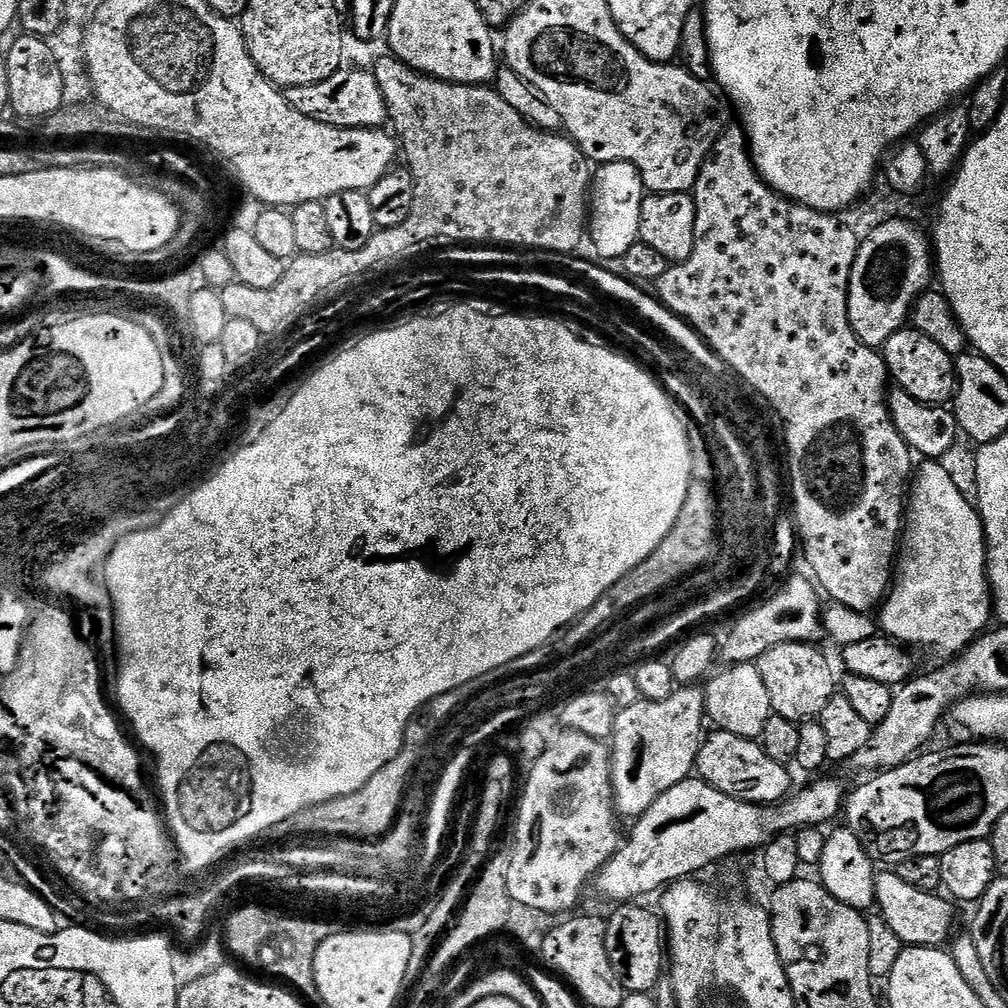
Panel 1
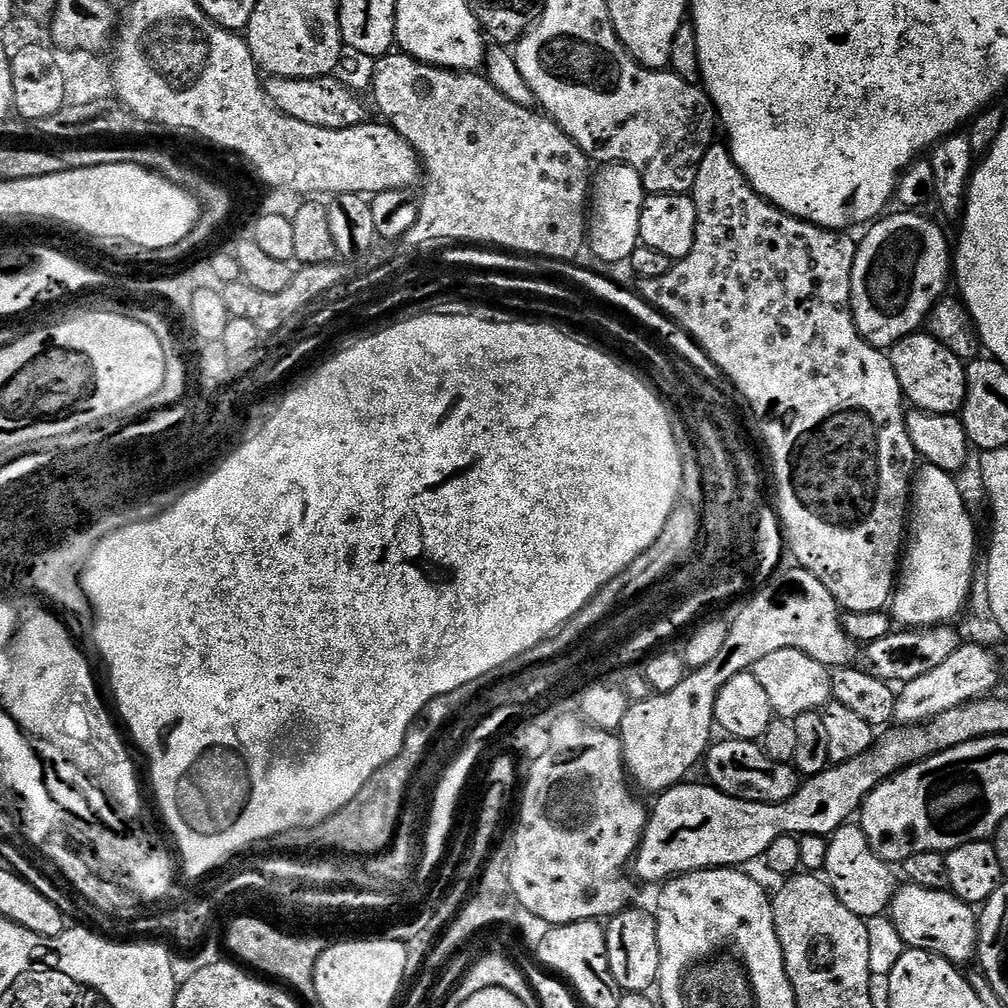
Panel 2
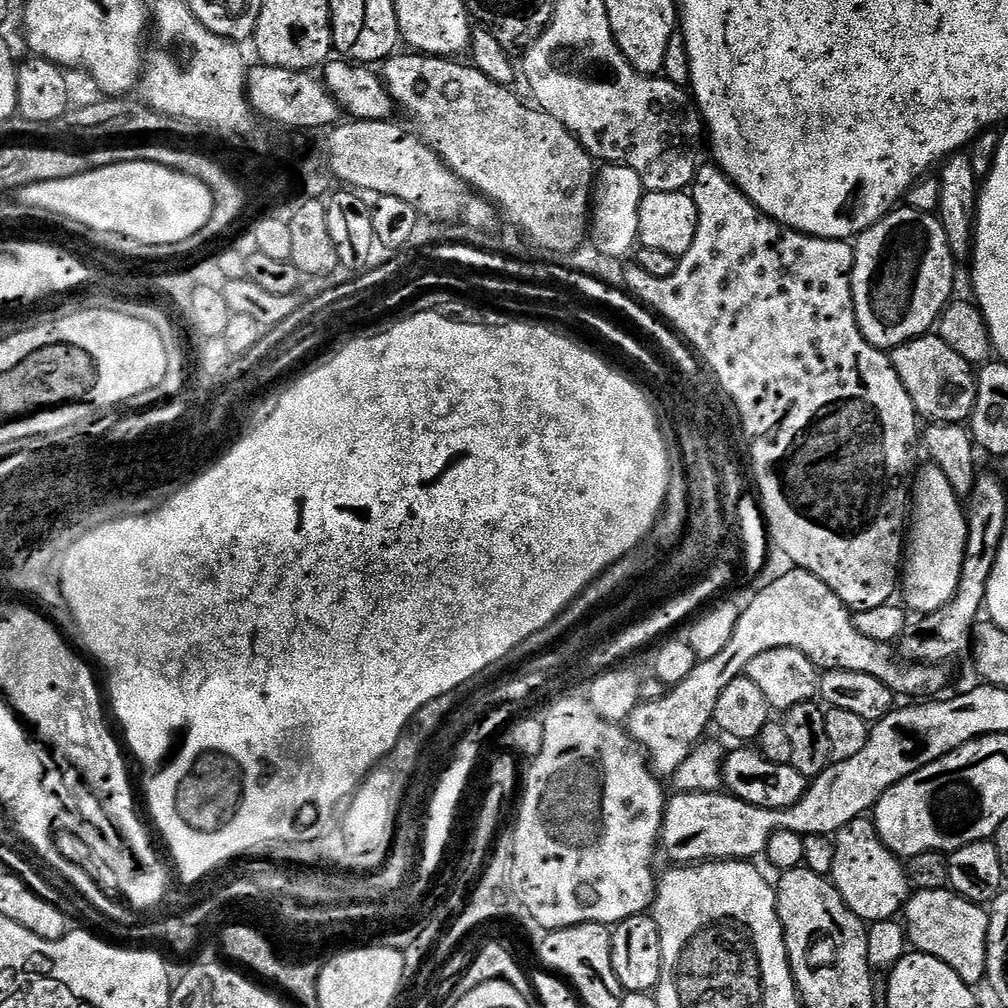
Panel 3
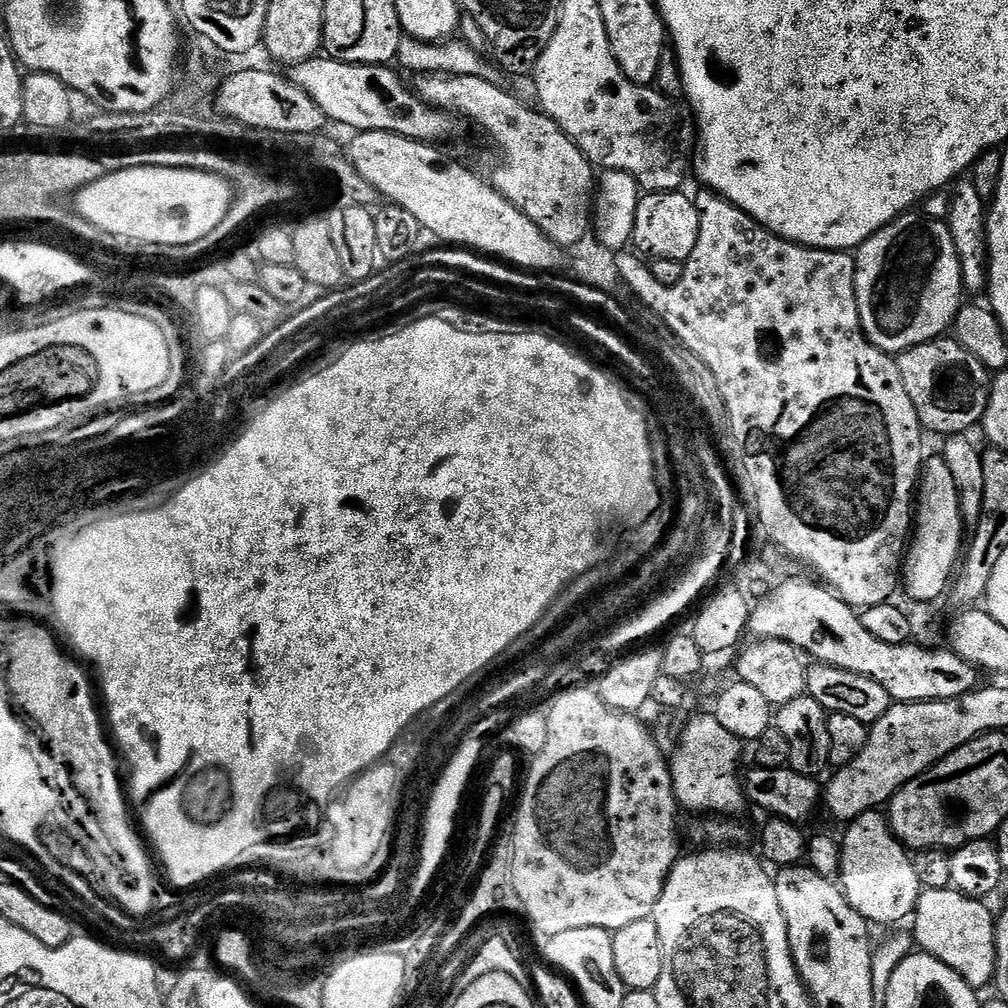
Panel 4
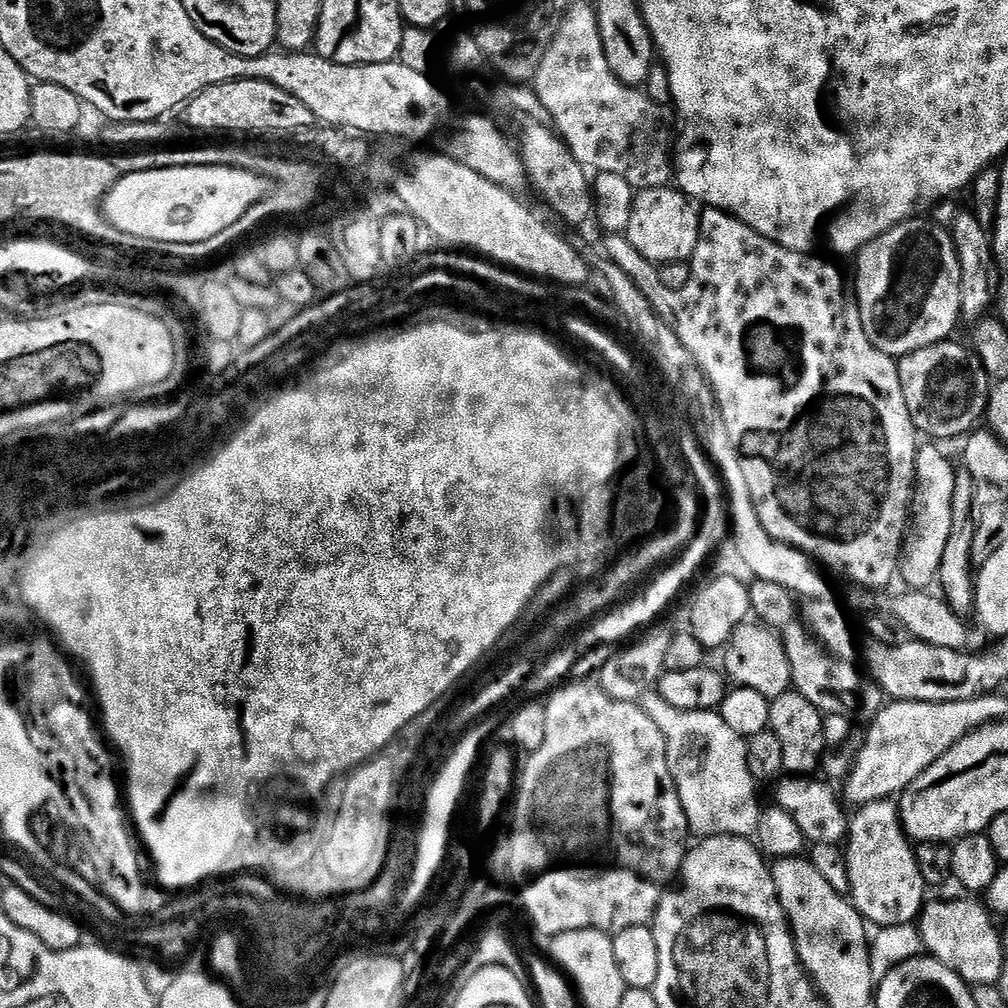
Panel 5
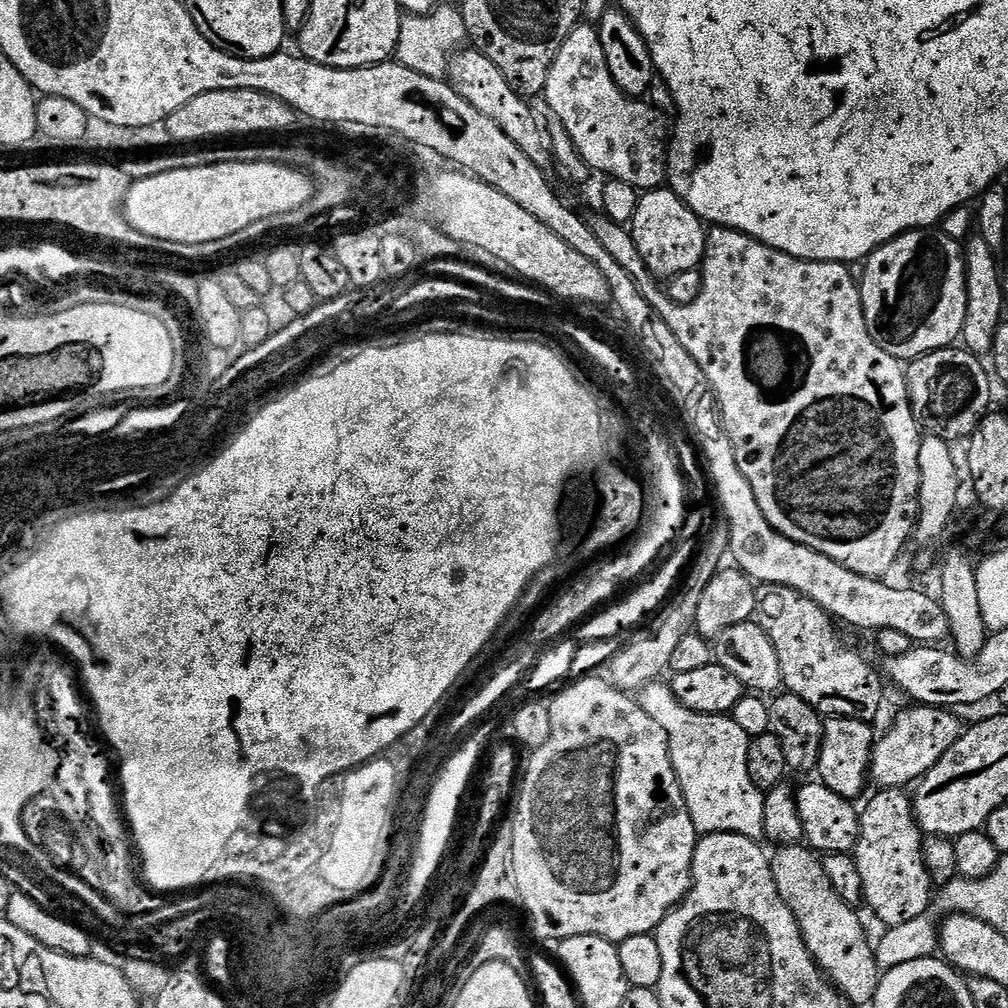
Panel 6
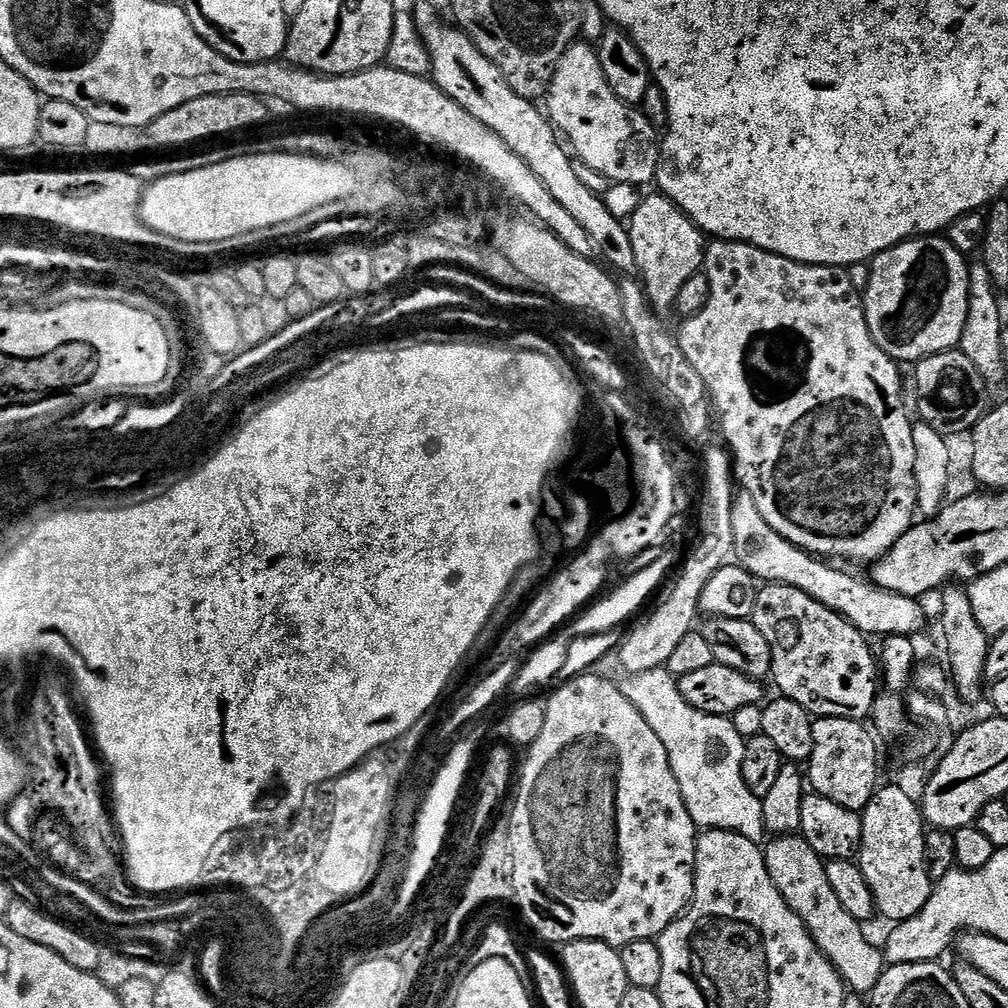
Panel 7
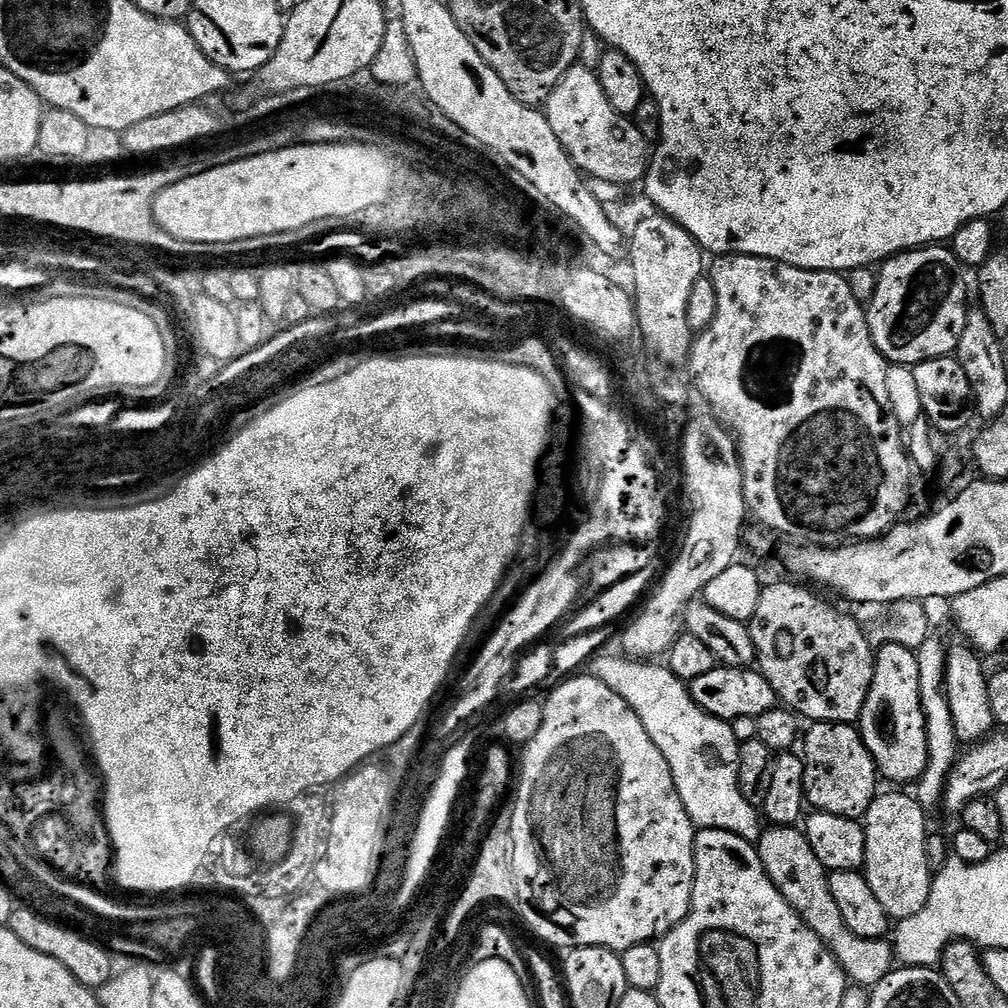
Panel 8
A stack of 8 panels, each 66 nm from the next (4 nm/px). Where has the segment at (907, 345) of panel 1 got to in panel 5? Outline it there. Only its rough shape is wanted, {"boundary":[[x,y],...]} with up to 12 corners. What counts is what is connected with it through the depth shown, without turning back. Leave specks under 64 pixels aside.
{"boundary":[[952,338],[898,360],[906,410],[936,442],[985,419],[990,381]]}

